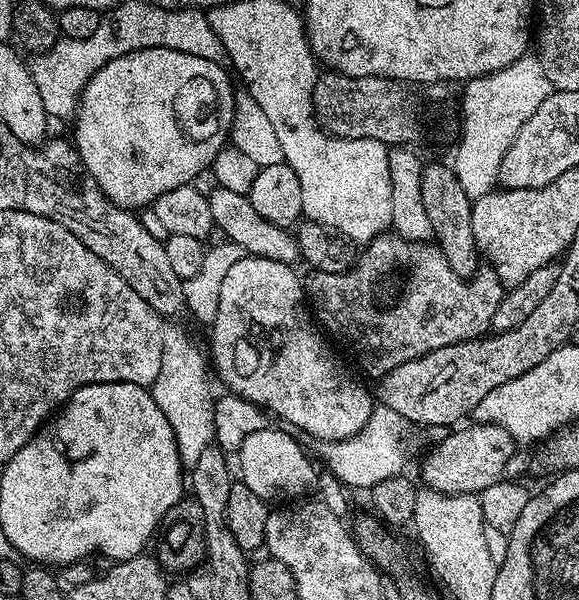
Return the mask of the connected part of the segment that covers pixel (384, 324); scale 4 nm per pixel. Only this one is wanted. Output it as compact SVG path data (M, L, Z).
M384 233L378 235L376 239L372 239L370 243L366 244L358 252L355 263L348 271L342 271L341 273L311 271L308 276L305 279L305 299L313 312L314 318L317 320L318 326L336 344L339 342L359 362L359 367L365 374L375 375L374 377L387 375L393 369L397 369L397 365L405 365L405 361L413 361L425 353L433 353L433 349L445 349L445 345L457 345L461 341L484 338L491 331L493 313L497 313L497 305L501 305L505 294L503 282L499 280L497 273L490 265L480 266L470 279L462 279L460 275L453 273L453 269L447 264L439 246L432 245L430 242L418 243L417 241L409 241L394 233Z

